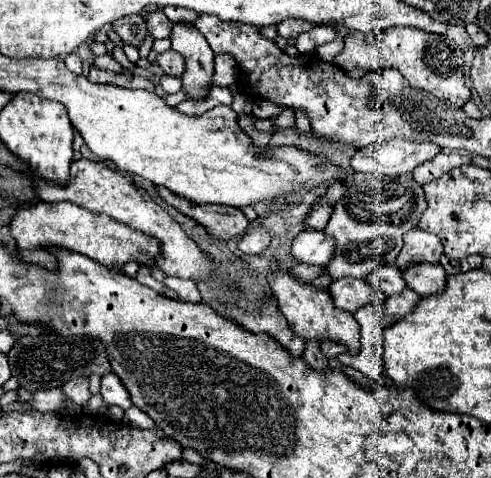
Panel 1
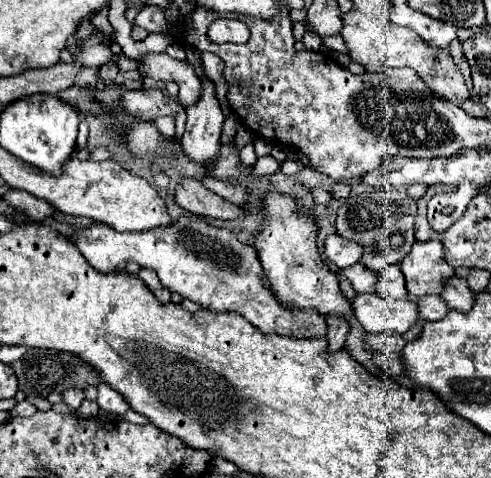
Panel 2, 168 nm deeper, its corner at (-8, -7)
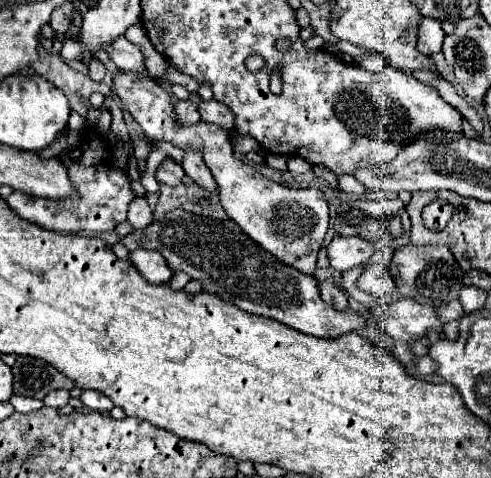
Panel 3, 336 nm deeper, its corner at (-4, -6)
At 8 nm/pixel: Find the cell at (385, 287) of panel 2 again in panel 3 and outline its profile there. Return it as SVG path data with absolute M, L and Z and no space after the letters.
M370 263L362 269L362 275L358 277L356 281L356 287L364 293L370 293L374 297L380 297L380 295L386 295L390 293L396 285L394 285L394 279L390 277L388 269L380 263Z

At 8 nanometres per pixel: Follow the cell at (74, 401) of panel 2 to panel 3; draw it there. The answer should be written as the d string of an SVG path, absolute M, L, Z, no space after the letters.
M56 389L56 391L48 393L42 401L44 401L44 405L48 405L48 407L60 409L60 407L64 407L64 405L70 401L70 395L68 395L68 391L64 391L64 389Z

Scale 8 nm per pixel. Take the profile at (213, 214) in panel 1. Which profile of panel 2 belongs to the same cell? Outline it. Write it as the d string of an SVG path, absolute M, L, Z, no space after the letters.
M182 178L180 184L176 186L174 198L176 198L178 206L182 206L184 210L198 214L198 216L206 216L206 218L236 220L236 218L246 216L242 208L238 208L232 202L210 192L208 188L204 188L200 184L200 180L194 180L194 178Z

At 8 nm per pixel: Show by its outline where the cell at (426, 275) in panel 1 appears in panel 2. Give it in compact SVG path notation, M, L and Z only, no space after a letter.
M452 276L452 278L446 280L446 286L444 286L440 298L446 302L448 308L468 312L468 308L472 308L474 294L464 280L460 280L458 276Z

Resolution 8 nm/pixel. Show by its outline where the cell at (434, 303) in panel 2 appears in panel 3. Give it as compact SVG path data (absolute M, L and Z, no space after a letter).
M452 301L452 303L442 305L438 309L438 315L440 315L440 319L444 319L448 323L448 321L454 321L454 319L460 319L464 315L464 309L462 309L462 305L458 301Z

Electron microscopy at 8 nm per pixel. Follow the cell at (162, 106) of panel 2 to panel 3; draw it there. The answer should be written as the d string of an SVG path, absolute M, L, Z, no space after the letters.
M176 101L176 115L178 115L178 123L198 123L200 121L200 113L198 113L198 105L194 101Z

